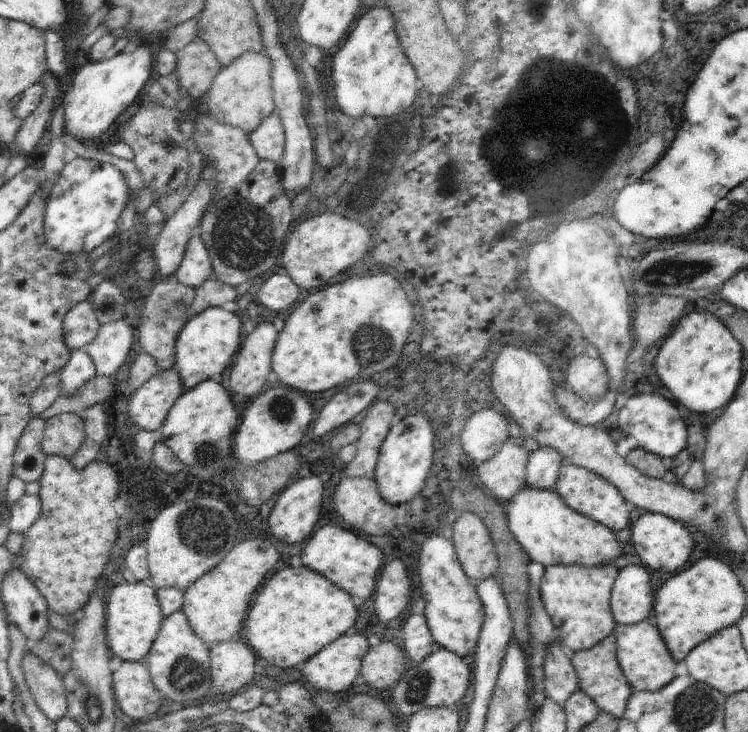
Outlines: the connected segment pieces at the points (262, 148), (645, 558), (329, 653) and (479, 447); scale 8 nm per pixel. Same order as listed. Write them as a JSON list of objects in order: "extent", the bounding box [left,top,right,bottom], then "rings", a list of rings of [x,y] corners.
[{"extent":[249,109,285,160],"rings":[[[274,109],[254,132],[249,135],[260,159],[282,160],[285,149],[285,130],[278,109]]]},{"extent":[631,512,694,575],"rings":[[[647,512],[633,524],[631,529],[632,546],[646,568],[674,575],[690,562],[690,554],[694,550],[692,531],[669,515]]]},{"extent":[301,634,369,693],"rings":[[[344,634],[318,654],[315,654],[310,660],[307,660],[301,674],[304,674],[304,678],[308,680],[313,691],[343,693],[354,685],[354,680],[360,672],[365,654],[369,648],[368,639],[364,634]]]},{"extent":[461,407,509,463],"rings":[[[490,407],[476,411],[468,419],[461,432],[461,445],[473,461],[483,463],[498,454],[509,437],[506,418]]]}]

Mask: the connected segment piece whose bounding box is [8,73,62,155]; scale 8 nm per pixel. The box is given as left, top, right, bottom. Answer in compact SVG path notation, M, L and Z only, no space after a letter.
M47 73L42 80L45 91L41 103L21 122L13 142L8 147L9 151L30 154L36 148L38 141L47 137L52 114L62 93L54 76Z

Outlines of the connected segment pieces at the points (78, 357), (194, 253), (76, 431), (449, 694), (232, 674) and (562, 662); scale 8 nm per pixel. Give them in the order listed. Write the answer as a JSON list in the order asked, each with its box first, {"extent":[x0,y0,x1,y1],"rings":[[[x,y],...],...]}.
[{"extent":[59,349,98,397],"rings":[[[85,349],[73,351],[64,368],[59,371],[60,394],[71,397],[81,391],[94,377],[98,376],[94,359]]]},{"extent":[175,235,213,288],"rings":[[[192,235],[187,242],[180,266],[175,272],[176,278],[189,287],[198,288],[210,279],[213,274],[213,264],[200,235]]]},{"extent":[43,413,85,460],"rings":[[[61,413],[46,420],[43,434],[43,451],[46,456],[58,455],[71,460],[85,439],[85,424],[77,413]]]},{"extent":[392,647,472,716],"rings":[[[440,647],[419,665],[408,667],[404,676],[396,683],[392,698],[396,710],[402,716],[412,716],[419,710],[434,707],[454,707],[468,688],[468,678],[472,670],[469,659],[460,658],[457,654]]]},{"extent":[209,639,258,694],"rings":[[[237,639],[211,644],[209,657],[211,688],[218,694],[236,693],[254,678],[258,669],[251,646]]]},{"extent":[543,642,579,705],"rings":[[[560,642],[549,647],[543,669],[545,693],[557,703],[563,705],[579,690],[577,672],[571,663],[571,655]]]}]

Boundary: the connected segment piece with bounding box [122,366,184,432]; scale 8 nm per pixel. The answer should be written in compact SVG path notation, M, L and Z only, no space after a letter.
M174 366L164 372L158 372L147 380L130 399L122 401L122 406L128 411L131 422L138 425L140 429L158 432L170 409L183 394L182 379L178 369Z

